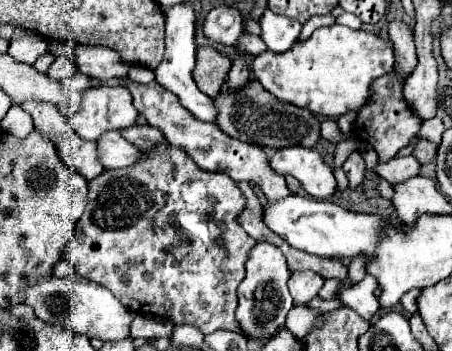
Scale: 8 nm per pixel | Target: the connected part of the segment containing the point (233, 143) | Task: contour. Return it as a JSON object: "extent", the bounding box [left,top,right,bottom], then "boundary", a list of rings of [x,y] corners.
{"extent":[120,76,292,202],"boundary":[[[128,76],[120,78],[120,82],[124,82],[124,86],[130,90],[136,110],[148,120],[148,124],[156,126],[164,134],[164,138],[168,138],[170,144],[184,148],[202,170],[224,172],[236,182],[254,182],[260,186],[260,190],[266,194],[270,202],[278,202],[280,198],[288,198],[288,194],[292,194],[286,186],[284,176],[278,176],[272,172],[268,158],[260,146],[230,138],[218,126],[196,120],[184,106],[180,106],[180,100],[172,92],[164,90],[158,82],[138,84],[138,82],[132,82]]]}

